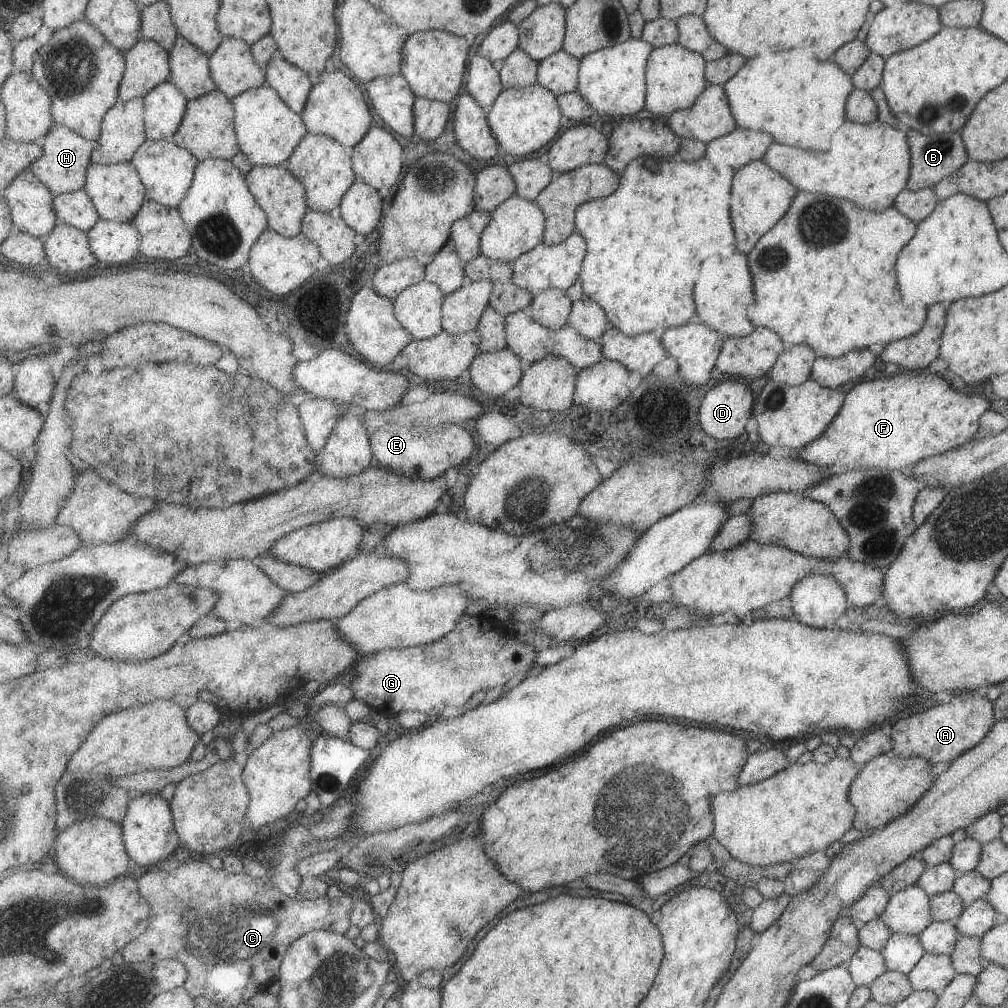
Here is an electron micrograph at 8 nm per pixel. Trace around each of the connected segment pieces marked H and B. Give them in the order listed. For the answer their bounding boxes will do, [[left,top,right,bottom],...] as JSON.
[[30,124,101,195],[900,125,968,190]]

